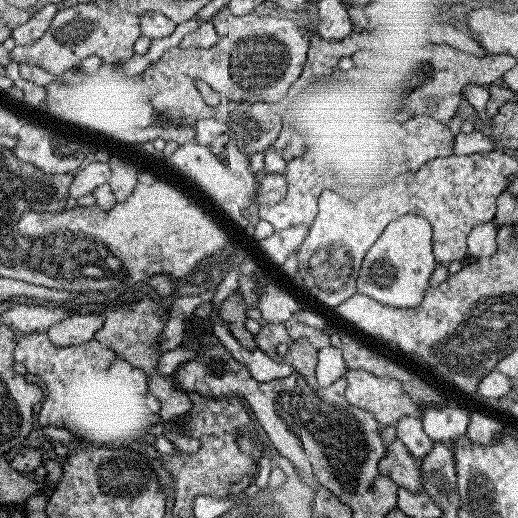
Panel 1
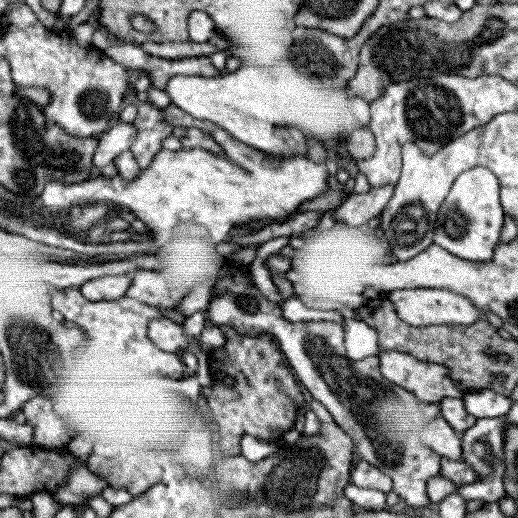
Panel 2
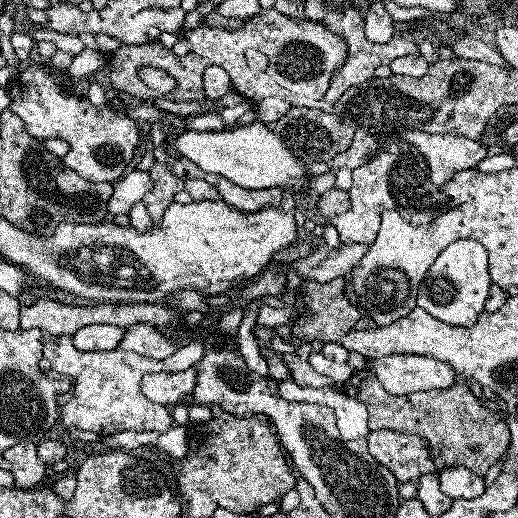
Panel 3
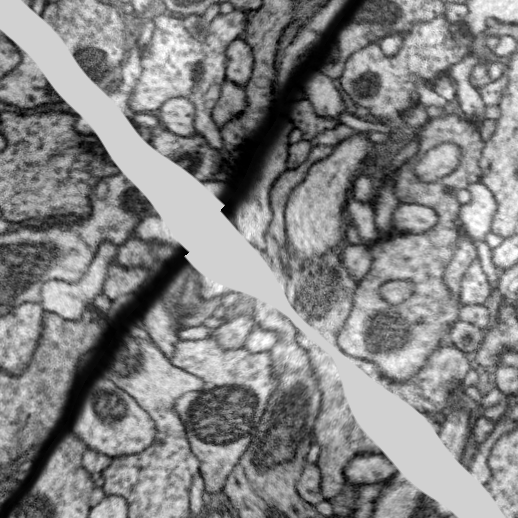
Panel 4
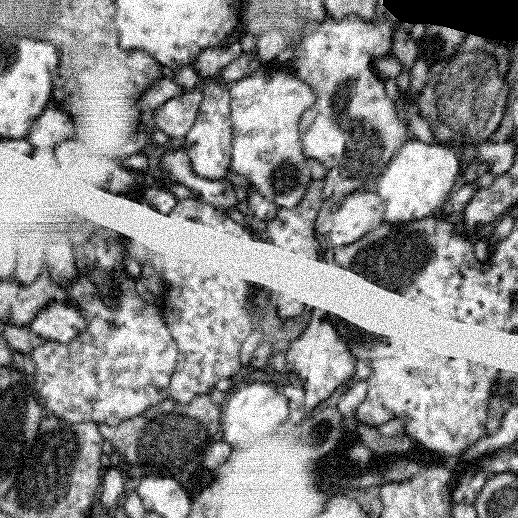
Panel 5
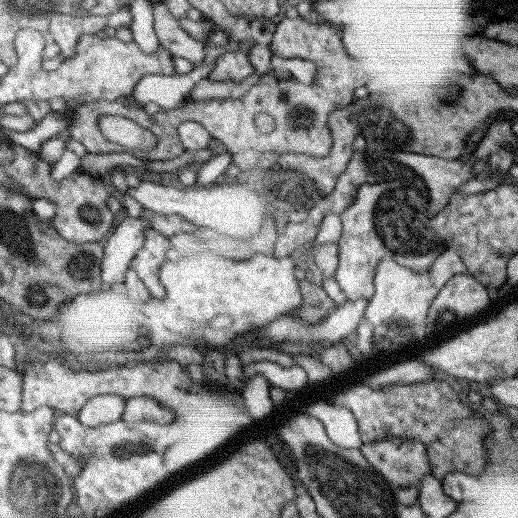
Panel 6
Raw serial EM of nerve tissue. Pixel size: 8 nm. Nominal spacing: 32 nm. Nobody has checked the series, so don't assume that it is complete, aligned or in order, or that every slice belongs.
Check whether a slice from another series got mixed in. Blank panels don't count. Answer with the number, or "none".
5

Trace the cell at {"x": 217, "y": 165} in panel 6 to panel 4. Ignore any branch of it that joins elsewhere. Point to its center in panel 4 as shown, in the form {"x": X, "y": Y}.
{"x": 360, "y": 213}

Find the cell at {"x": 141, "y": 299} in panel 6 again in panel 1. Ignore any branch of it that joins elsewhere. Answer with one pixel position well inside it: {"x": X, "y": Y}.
{"x": 106, "y": 199}

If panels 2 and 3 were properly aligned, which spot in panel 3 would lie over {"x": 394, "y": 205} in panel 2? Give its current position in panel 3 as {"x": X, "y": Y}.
{"x": 369, "y": 262}

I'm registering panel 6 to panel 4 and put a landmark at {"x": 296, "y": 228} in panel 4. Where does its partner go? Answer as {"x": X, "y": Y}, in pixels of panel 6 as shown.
{"x": 253, "y": 223}

